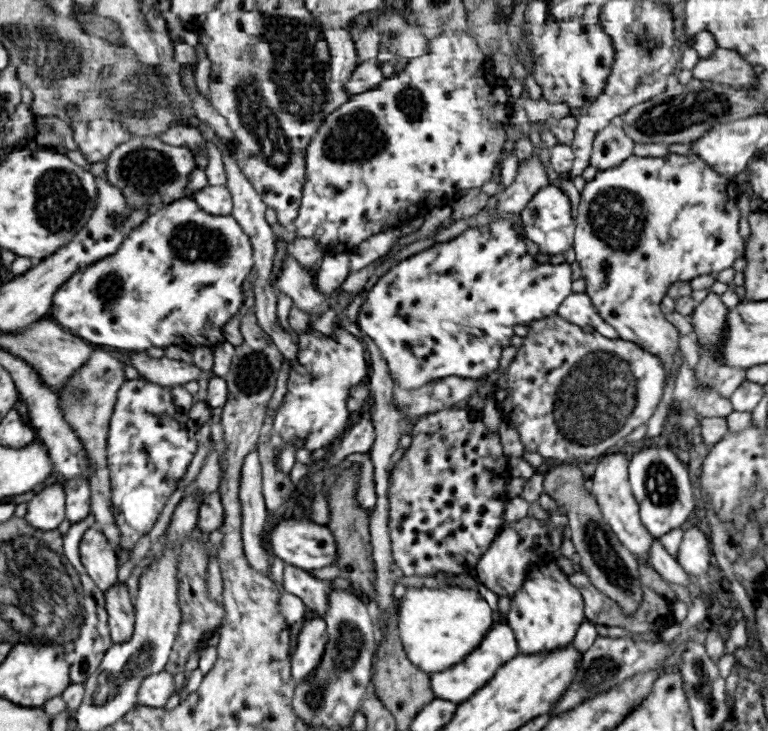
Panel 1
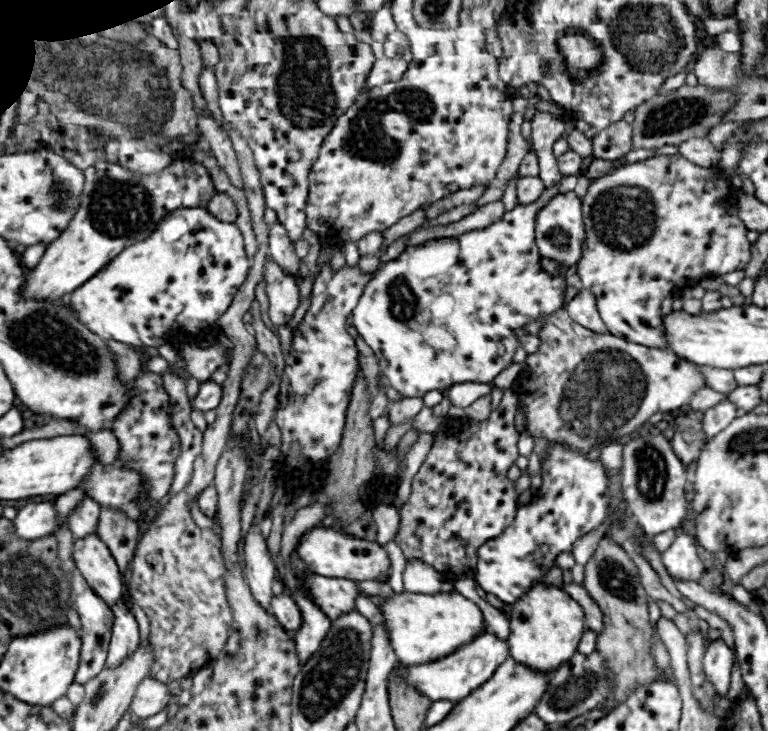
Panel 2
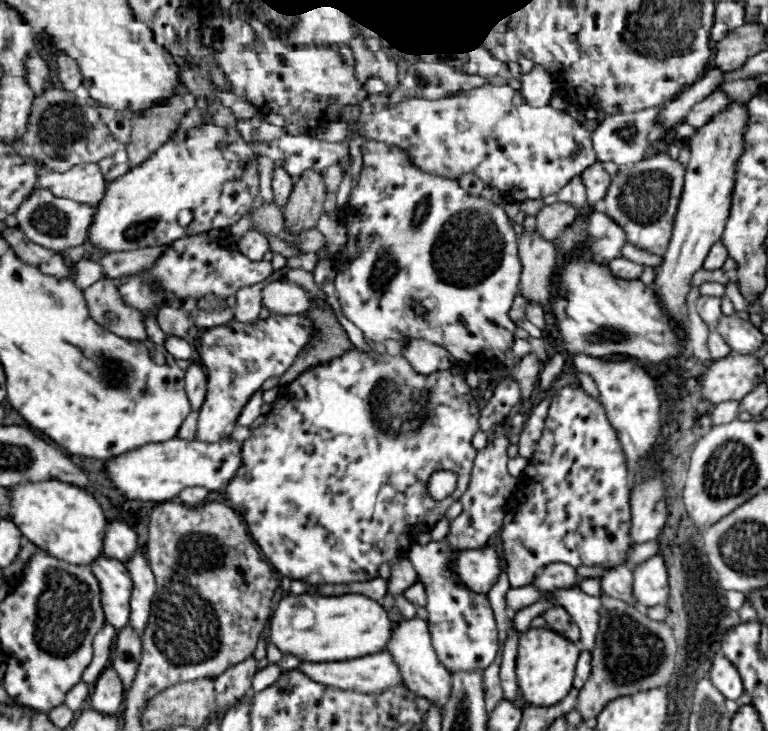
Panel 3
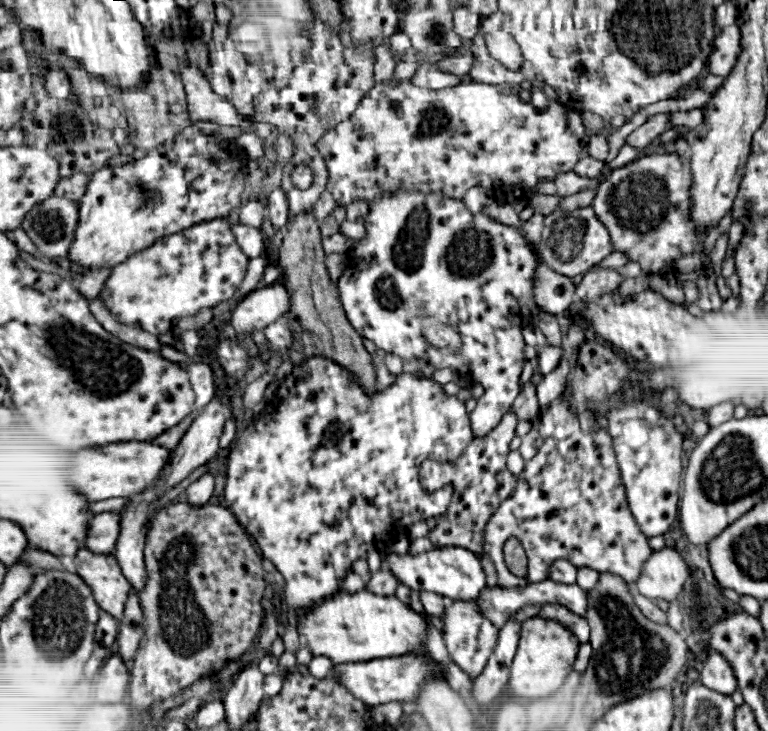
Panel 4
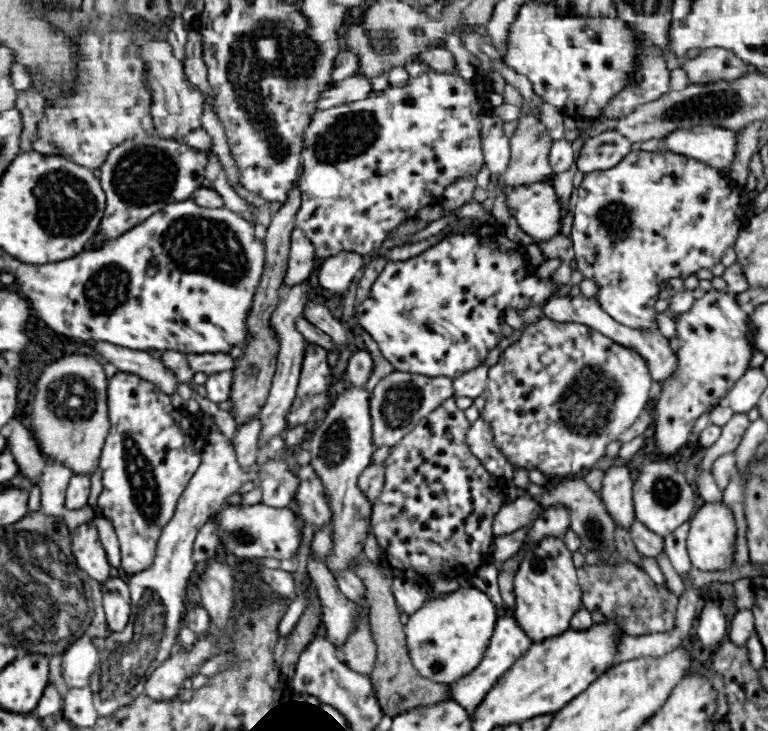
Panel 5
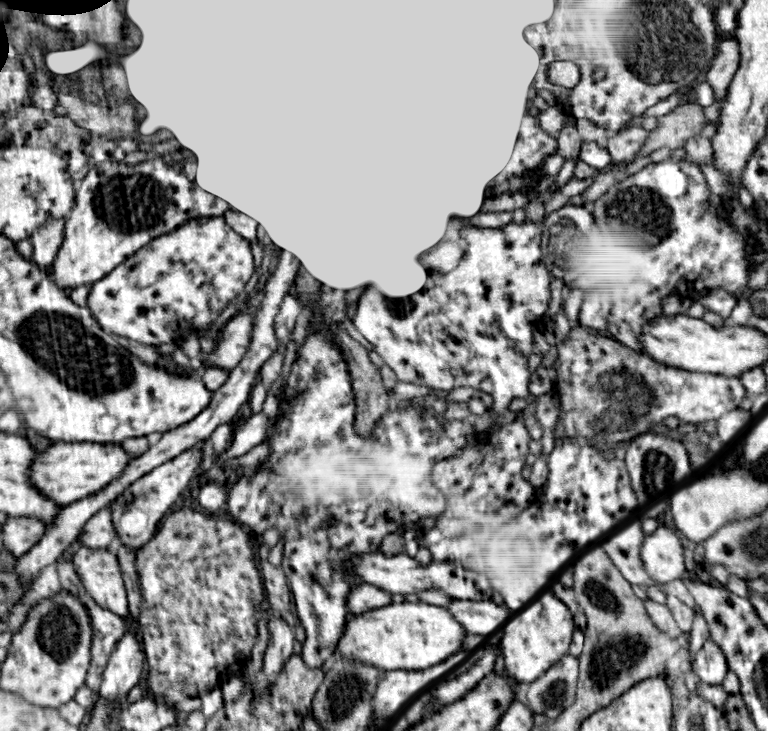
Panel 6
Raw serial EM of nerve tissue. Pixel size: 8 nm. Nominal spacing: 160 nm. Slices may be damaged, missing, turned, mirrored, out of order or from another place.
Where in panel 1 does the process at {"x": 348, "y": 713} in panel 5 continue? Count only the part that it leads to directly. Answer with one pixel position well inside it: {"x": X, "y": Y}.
{"x": 311, "y": 643}

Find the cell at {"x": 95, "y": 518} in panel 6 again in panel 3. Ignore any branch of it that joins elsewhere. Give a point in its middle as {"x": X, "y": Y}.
{"x": 120, "y": 542}

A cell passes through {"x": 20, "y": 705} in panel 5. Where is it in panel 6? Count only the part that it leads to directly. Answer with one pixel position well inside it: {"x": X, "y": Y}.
{"x": 46, "y": 664}

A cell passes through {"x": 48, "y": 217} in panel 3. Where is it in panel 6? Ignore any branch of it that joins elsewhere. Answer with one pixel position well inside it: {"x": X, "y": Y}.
{"x": 45, "y": 242}

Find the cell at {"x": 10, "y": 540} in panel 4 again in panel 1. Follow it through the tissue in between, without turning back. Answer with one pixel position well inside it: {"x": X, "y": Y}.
{"x": 46, "y": 510}

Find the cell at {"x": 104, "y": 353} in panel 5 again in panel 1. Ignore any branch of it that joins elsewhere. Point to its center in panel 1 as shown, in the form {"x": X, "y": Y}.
{"x": 164, "y": 372}

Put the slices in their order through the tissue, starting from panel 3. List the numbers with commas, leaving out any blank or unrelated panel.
3, 4, 6, 2, 1, 5

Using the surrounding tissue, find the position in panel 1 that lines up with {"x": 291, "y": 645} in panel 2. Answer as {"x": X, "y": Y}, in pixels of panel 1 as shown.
{"x": 291, "y": 645}

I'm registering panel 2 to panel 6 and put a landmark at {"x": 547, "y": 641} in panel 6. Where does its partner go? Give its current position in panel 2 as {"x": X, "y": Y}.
{"x": 555, "y": 649}

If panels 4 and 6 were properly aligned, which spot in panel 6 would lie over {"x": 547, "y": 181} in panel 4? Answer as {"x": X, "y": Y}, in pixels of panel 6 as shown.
{"x": 551, "y": 185}

